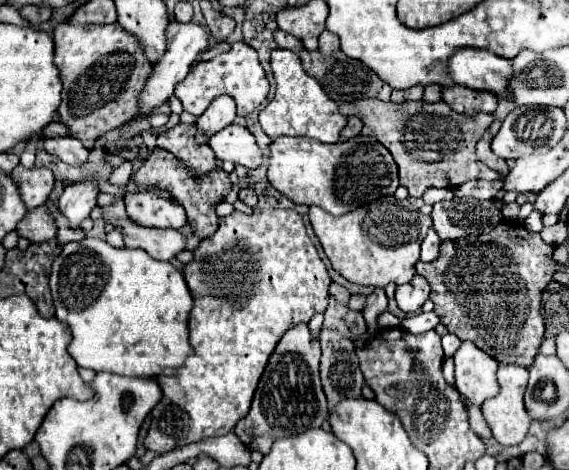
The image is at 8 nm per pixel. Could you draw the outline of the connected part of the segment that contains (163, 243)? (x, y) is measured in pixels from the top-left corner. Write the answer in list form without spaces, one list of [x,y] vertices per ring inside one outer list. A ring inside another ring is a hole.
[[[124,220],[118,226],[124,234],[124,246],[142,248],[156,260],[172,260],[186,250],[186,236],[180,230],[144,228],[132,220]]]

